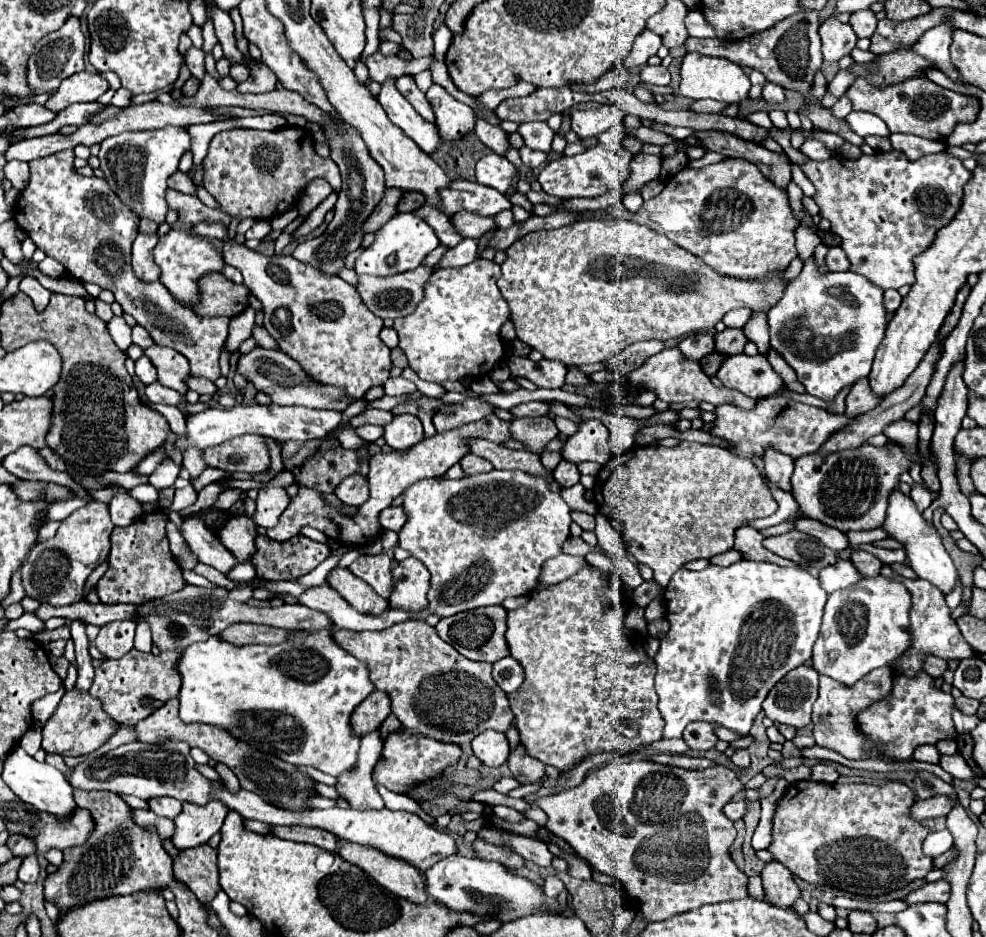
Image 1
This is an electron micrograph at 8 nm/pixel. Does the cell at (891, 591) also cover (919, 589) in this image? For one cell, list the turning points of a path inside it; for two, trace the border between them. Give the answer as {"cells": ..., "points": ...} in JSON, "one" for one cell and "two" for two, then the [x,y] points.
{"cells":"two","points":[[880,576],[902,583],[911,597],[909,625],[907,628],[907,632],[909,632],[911,637],[910,647],[898,659],[891,662],[890,665]]}

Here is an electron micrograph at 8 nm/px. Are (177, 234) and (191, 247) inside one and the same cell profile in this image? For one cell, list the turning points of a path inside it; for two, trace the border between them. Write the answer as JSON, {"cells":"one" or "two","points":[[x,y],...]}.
{"cells":"one","points":[[184,241]]}

